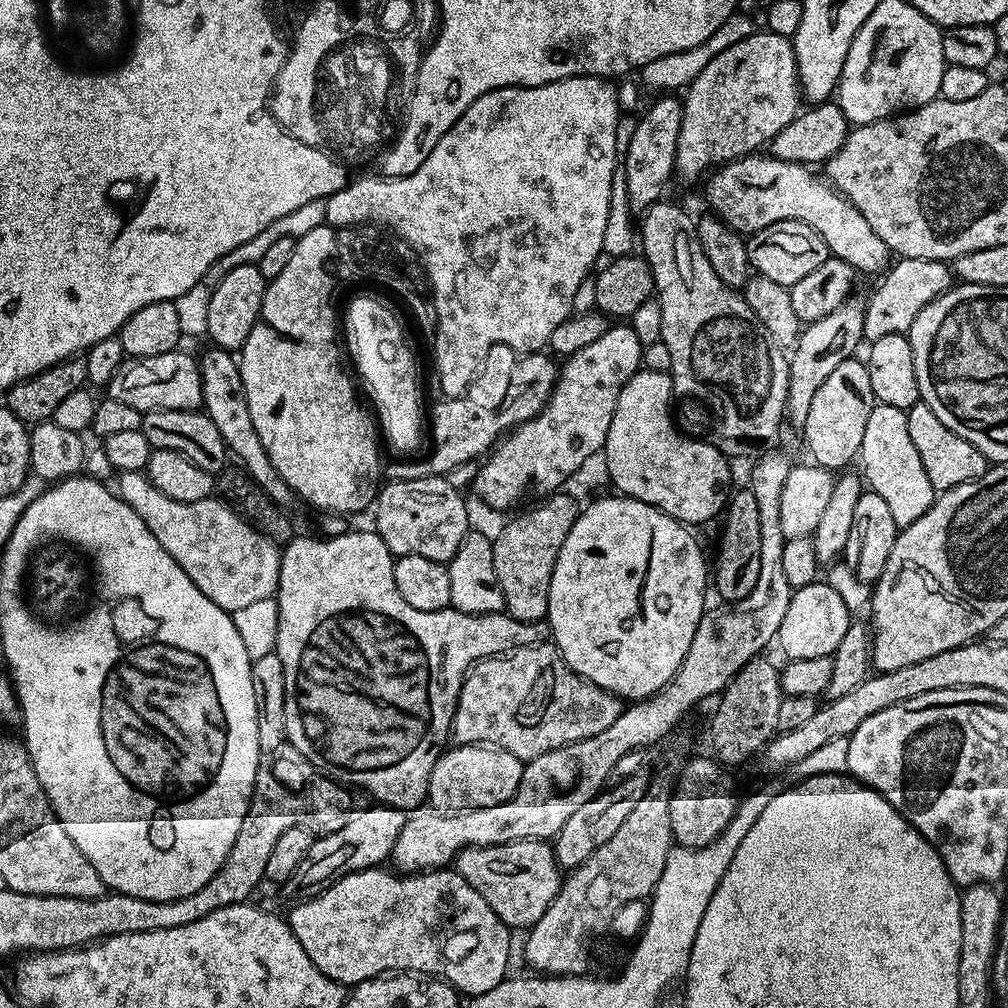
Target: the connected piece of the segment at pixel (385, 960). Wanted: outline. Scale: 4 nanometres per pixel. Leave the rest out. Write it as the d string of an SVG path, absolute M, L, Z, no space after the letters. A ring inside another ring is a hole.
M377 866L361 872L351 872L330 885L321 896L291 905L292 913L287 913L286 919L289 926L292 927L294 938L298 938L298 942L302 942L302 950L306 950L306 954L310 954L310 962L314 962L314 966L318 966L318 970L322 970L322 974L326 974L326 978L345 986L355 986L367 980L372 980L375 976L385 974L423 974L428 978L447 980L457 993L468 998L478 994L486 994L486 990L494 990L494 986L498 986L498 982L505 980L510 972L508 959L512 956L513 933L508 925L502 922L502 918L498 918L498 914L494 914L494 910L490 910L486 898L482 898L482 894L478 894L478 890L474 890L474 886L470 886L470 882L466 882L466 878L462 878L460 873L455 870L401 874L396 870L387 872L386 869L387 867Z

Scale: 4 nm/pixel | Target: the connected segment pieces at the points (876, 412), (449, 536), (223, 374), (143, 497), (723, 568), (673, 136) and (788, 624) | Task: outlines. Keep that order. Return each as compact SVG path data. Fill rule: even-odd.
M879 402L872 407L870 419L866 422L866 434L862 434L859 464L859 471L867 487L876 492L878 498L886 501L886 507L890 509L897 529L910 526L918 518L922 518L922 514L926 514L936 501L938 493L934 486L930 486L930 478L922 466L922 458L918 458L918 450L914 450L914 442L910 442L908 414L905 409Z
M443 476L416 481L388 480L376 493L374 531L386 542L393 557L418 554L418 558L447 565L458 554L458 546L462 546L470 531L468 508L460 496L463 496L461 489L450 486Z
M208 346L204 353L199 353L198 363L200 365L200 394L202 397L203 411L207 412L208 417L218 426L218 434L222 434L222 442L226 442L229 453L236 456L244 471L249 472L262 486L262 490L273 504L277 506L288 506L294 500L294 494L286 482L274 470L270 462L270 454L266 454L266 446L262 446L262 438L254 430L250 422L250 410L246 406L246 390L242 386L242 374L237 357L229 349Z
M122 472L119 473L120 488L118 494L126 501L132 509L146 522L150 534L162 542L162 550L186 570L190 582L206 594L206 598L213 600L216 605L231 614L242 610L249 602L258 602L258 598L267 596L275 597L278 578L280 577L281 549L267 540L253 524L249 524L245 517L241 516L235 508L229 508L227 503L220 498L209 498L198 502L174 502L162 494L149 482L143 472Z
M744 486L741 492L733 491L723 513L724 529L720 532L720 545L716 548L714 560L714 588L724 602L741 600L754 590L758 582L758 570L762 570L760 544L762 533L758 518L758 501L754 498L751 487Z
M664 94L641 115L636 122L634 138L630 138L630 146L622 153L622 179L626 182L628 205L633 213L643 214L648 207L657 203L676 170L676 147L678 146L678 130L682 128L683 103L672 94Z
M823 582L802 586L793 591L790 606L786 606L786 618L782 618L778 645L788 655L789 661L831 656L838 642L842 642L849 623L848 604L838 589Z

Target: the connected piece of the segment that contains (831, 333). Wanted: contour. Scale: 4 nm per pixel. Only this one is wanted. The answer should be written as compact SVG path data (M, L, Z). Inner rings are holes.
M851 296L838 309L803 327L800 337L793 347L788 366L785 415L790 426L791 424L796 428L804 426L815 391L822 386L827 375L838 366L839 362L849 360L855 355L854 350L863 341L866 304L865 297Z

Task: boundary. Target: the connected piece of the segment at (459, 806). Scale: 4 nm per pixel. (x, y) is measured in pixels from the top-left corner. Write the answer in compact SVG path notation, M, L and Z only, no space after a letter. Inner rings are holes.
M461 744L441 752L430 770L427 803L441 814L466 812L471 808L498 806L512 799L524 773L525 761L501 748L483 744Z

